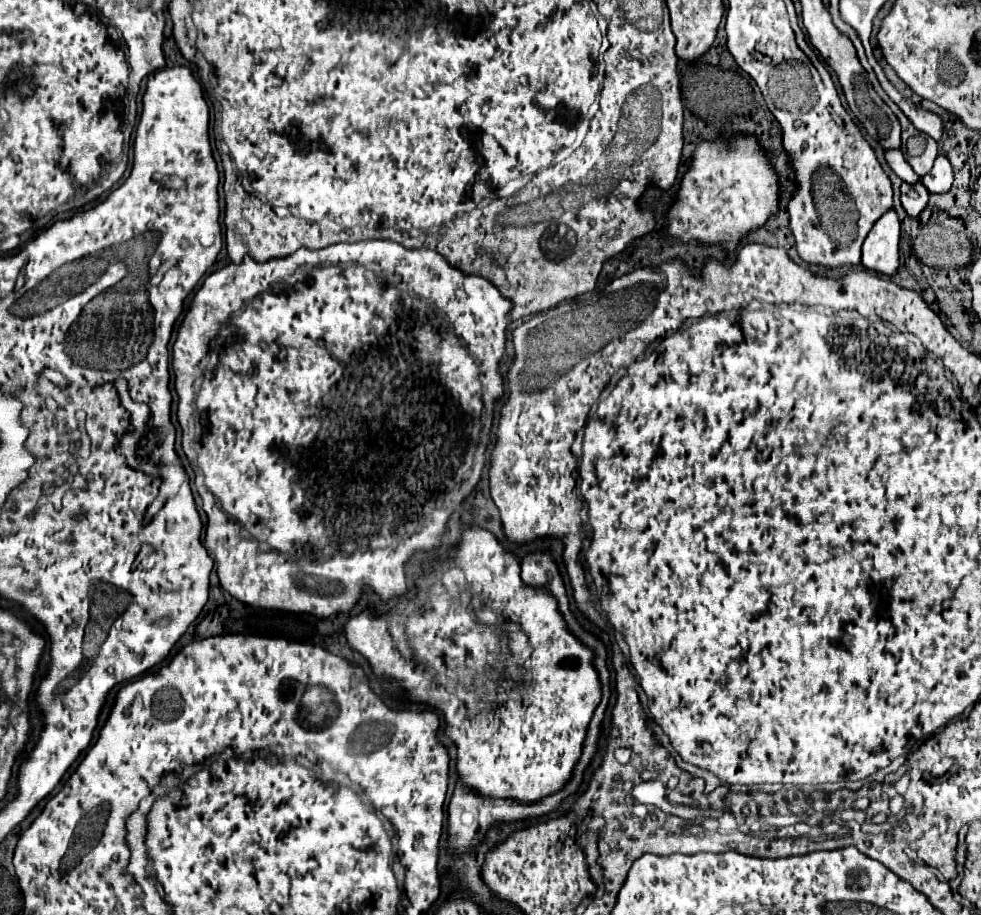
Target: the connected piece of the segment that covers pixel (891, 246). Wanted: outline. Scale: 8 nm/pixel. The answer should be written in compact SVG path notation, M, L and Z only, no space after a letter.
M888 210L876 220L870 234L862 244L862 264L868 270L882 274L894 274L898 270L898 242L900 242L900 222L894 210Z

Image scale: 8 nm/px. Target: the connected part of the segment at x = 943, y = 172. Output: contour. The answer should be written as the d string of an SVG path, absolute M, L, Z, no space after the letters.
M938 156L934 162L934 168L922 178L922 184L928 188L930 194L944 194L950 190L952 186L952 166L948 162L948 158Z

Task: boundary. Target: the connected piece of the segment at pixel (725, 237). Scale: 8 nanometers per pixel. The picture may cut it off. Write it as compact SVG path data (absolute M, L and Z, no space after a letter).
M736 134L730 142L700 142L694 150L690 172L684 176L680 184L680 192L676 196L676 204L668 212L668 238L676 238L682 242L700 240L704 244L722 244L730 254L738 246L740 238L744 238L752 228L762 226L768 216L778 212L778 182L774 168L766 162L766 150L758 146L754 136Z

